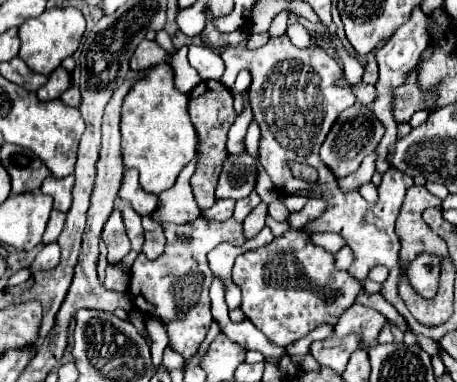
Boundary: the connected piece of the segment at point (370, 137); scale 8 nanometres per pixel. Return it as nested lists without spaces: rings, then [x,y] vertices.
[[[354,103],[352,107],[344,109],[344,111],[338,115],[336,123],[332,125],[330,133],[326,135],[326,141],[324,141],[322,147],[320,147],[320,159],[322,159],[322,163],[326,163],[326,167],[328,167],[336,177],[342,179],[342,177],[354,173],[354,171],[360,167],[362,159],[378,147],[382,135],[384,135],[384,125],[380,123],[380,119],[376,119],[376,117],[372,115],[372,111],[370,111],[366,105]]]

